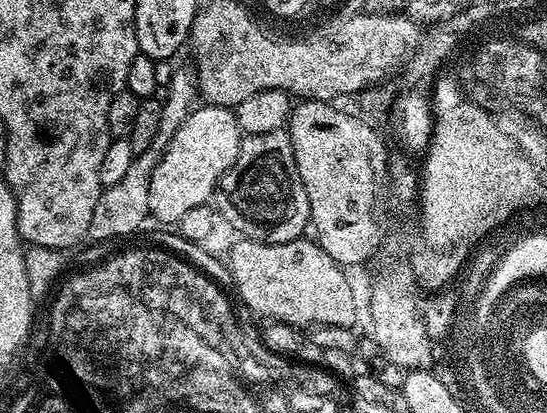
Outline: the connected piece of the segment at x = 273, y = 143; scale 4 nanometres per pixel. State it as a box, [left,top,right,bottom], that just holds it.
[232,130,310,243]

